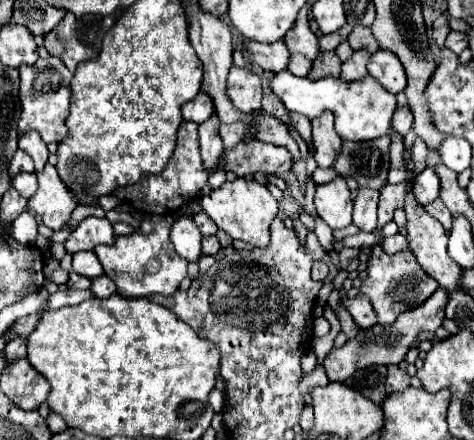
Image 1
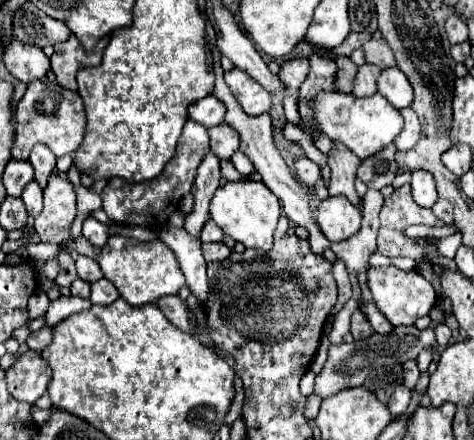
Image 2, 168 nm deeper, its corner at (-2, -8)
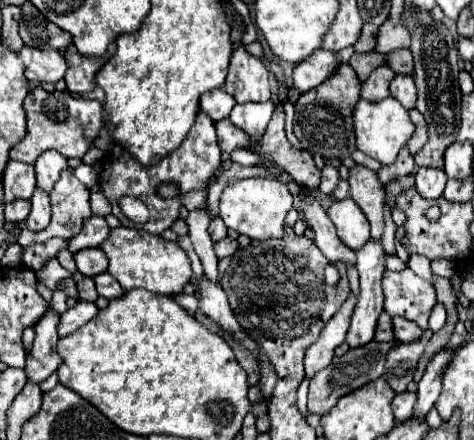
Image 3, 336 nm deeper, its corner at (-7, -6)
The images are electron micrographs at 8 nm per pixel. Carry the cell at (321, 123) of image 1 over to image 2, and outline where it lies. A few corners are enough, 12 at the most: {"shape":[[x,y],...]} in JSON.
{"shape":[[334,142],[330,156],[330,196],[346,196],[356,208],[354,190],[360,158]]}

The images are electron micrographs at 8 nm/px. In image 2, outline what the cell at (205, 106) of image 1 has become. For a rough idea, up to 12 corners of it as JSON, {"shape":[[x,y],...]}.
{"shape":[[210,94],[188,108],[206,128],[222,124],[226,106]]}

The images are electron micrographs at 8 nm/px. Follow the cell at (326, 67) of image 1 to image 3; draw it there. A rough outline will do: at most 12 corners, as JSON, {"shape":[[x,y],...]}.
{"shape":[[377,52],[353,54],[349,64],[359,80],[369,78],[385,56]]}

